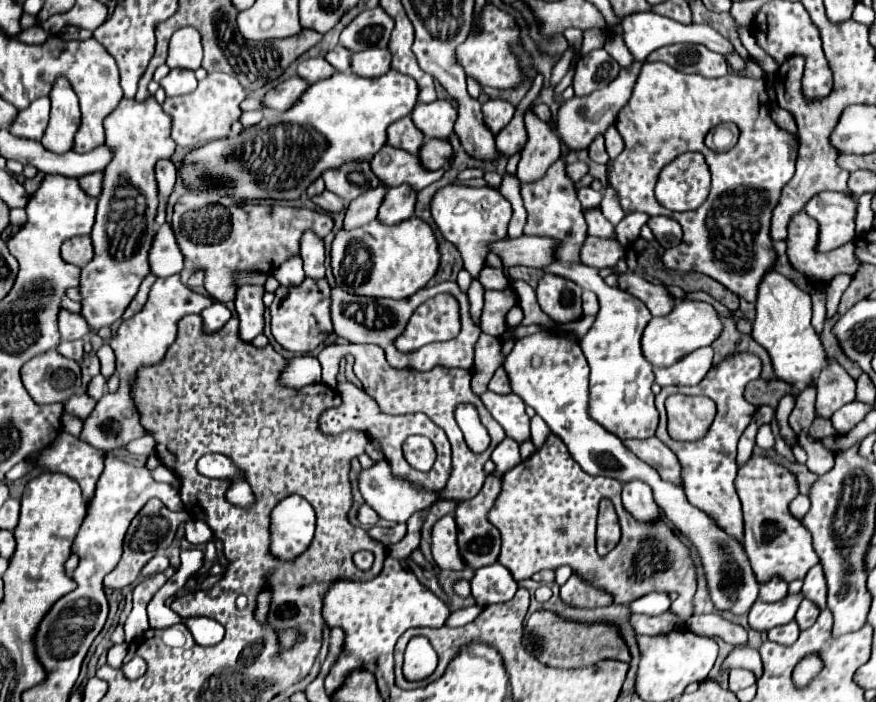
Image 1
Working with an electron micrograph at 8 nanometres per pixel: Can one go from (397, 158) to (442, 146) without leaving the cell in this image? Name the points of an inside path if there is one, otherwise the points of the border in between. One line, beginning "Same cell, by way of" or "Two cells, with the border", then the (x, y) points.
Two cells, with the border (418, 154), (419, 161), (420, 164), (423, 166), (423, 169), (434, 171), (440, 168), (446, 168)

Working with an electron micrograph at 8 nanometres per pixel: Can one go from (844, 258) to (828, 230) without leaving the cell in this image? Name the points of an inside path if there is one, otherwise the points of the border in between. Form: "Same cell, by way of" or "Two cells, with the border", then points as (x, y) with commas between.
Two cells, with the border (819, 253), (827, 254), (828, 252), (833, 251), (833, 249), (842, 247), (843, 245), (845, 245), (845, 243), (850, 243), (852, 240), (856, 239)

